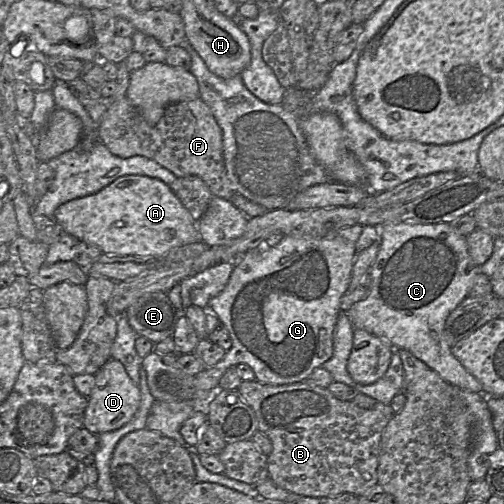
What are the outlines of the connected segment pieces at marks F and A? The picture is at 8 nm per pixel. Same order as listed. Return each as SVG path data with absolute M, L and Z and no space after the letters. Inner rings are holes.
M125 96L108 100L107 111L97 128L97 138L115 156L144 156L170 170L177 178L198 176L213 196L229 200L234 194L226 175L222 130L210 108L199 97L168 105L159 122L149 125Z
M142 175L119 177L97 193L60 205L53 216L62 232L93 244L110 256L163 256L171 249L200 241L197 221L183 206L171 187L157 178Z

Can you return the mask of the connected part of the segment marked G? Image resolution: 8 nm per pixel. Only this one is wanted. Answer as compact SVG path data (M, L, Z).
M354 225L338 230L325 238L304 238L284 235L273 247L262 246L249 250L235 262L224 289L211 298L207 310L214 313L228 330L232 346L214 366L206 367L194 376L194 393L190 400L181 402L155 401L146 429L160 432L188 448L180 428L199 410L206 410L213 394L219 389L220 378L230 367L244 363L249 365L258 382L268 385L284 385L304 381L314 369L328 361L333 354L333 332L340 309L340 300L346 293L356 257L356 243L364 226Z

